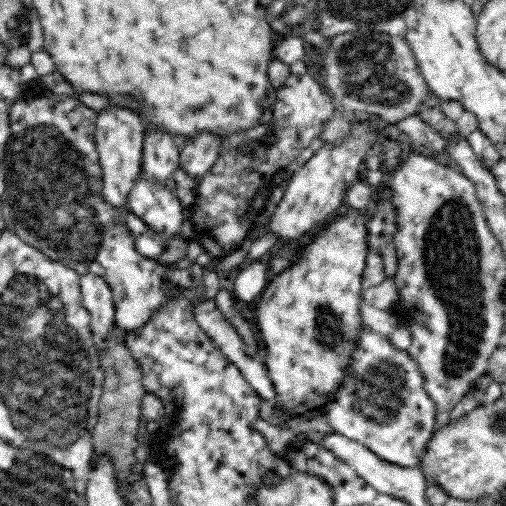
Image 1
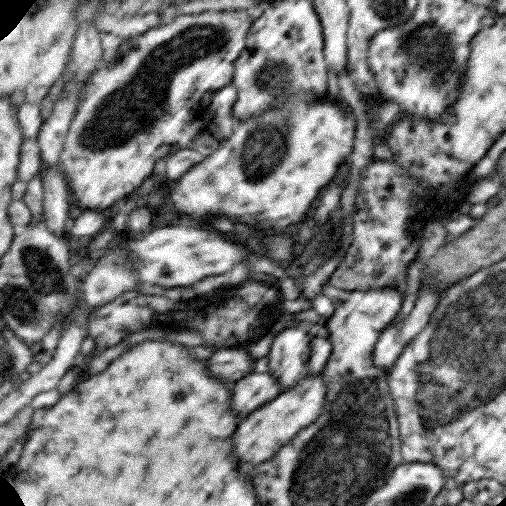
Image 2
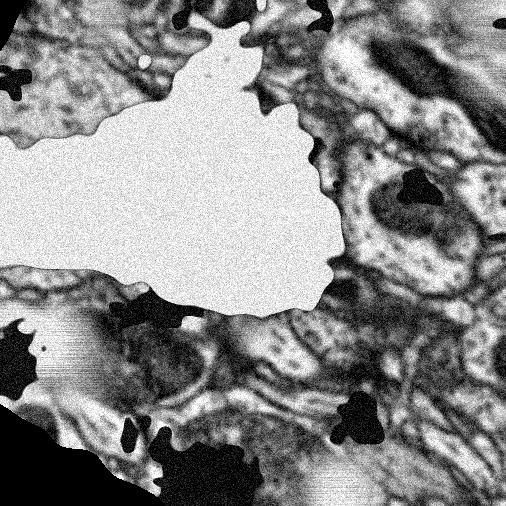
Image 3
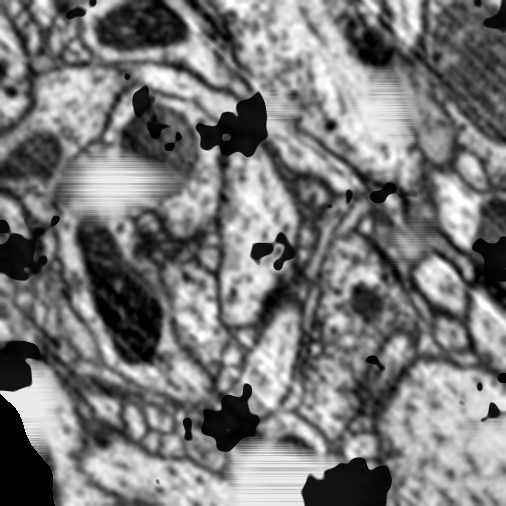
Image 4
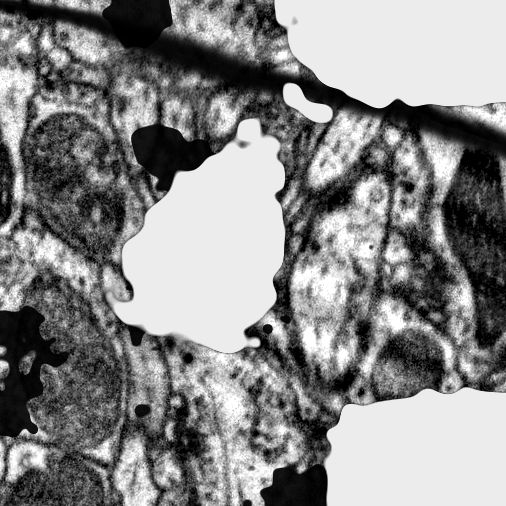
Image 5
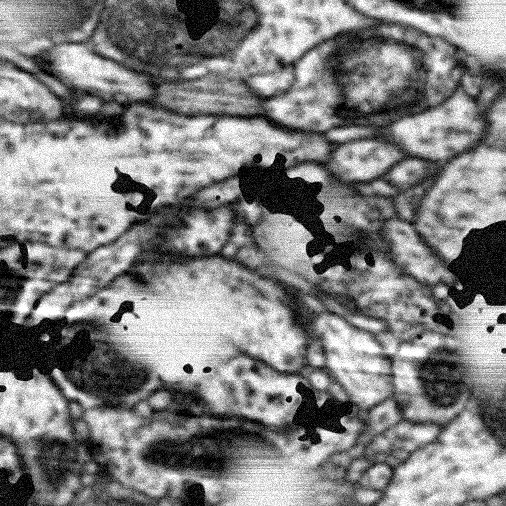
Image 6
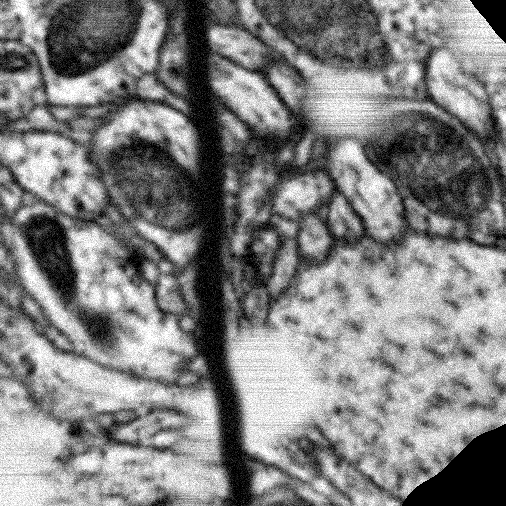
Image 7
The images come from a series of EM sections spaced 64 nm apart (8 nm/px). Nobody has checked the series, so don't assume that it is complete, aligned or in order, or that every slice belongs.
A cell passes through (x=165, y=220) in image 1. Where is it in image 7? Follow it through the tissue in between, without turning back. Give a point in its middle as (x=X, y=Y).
(x=298, y=194)

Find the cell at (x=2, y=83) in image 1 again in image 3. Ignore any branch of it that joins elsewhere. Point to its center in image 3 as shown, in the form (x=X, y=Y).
(x=112, y=432)

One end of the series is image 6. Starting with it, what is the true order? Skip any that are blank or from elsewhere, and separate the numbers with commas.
6, 4, 5, 1, 2, 3, 7

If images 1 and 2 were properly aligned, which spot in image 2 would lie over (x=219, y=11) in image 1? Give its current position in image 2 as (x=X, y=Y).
(x=95, y=449)

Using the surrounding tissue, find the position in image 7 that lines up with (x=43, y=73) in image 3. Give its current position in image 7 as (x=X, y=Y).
(x=404, y=456)

